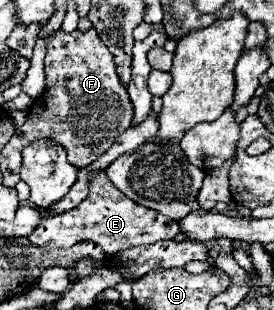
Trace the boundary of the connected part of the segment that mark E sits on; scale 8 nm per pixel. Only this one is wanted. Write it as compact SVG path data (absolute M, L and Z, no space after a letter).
M106 172L94 174L90 182L90 194L86 200L82 200L80 206L76 206L70 212L44 218L38 228L30 234L30 244L42 248L42 250L54 250L54 248L70 248L76 242L92 240L104 248L106 254L118 254L122 250L128 250L132 246L148 246L158 240L172 240L178 234L180 226L176 220L170 220L162 216L160 212L154 212L150 208L142 208L140 204L134 204L128 196L118 192L114 184L108 180Z

